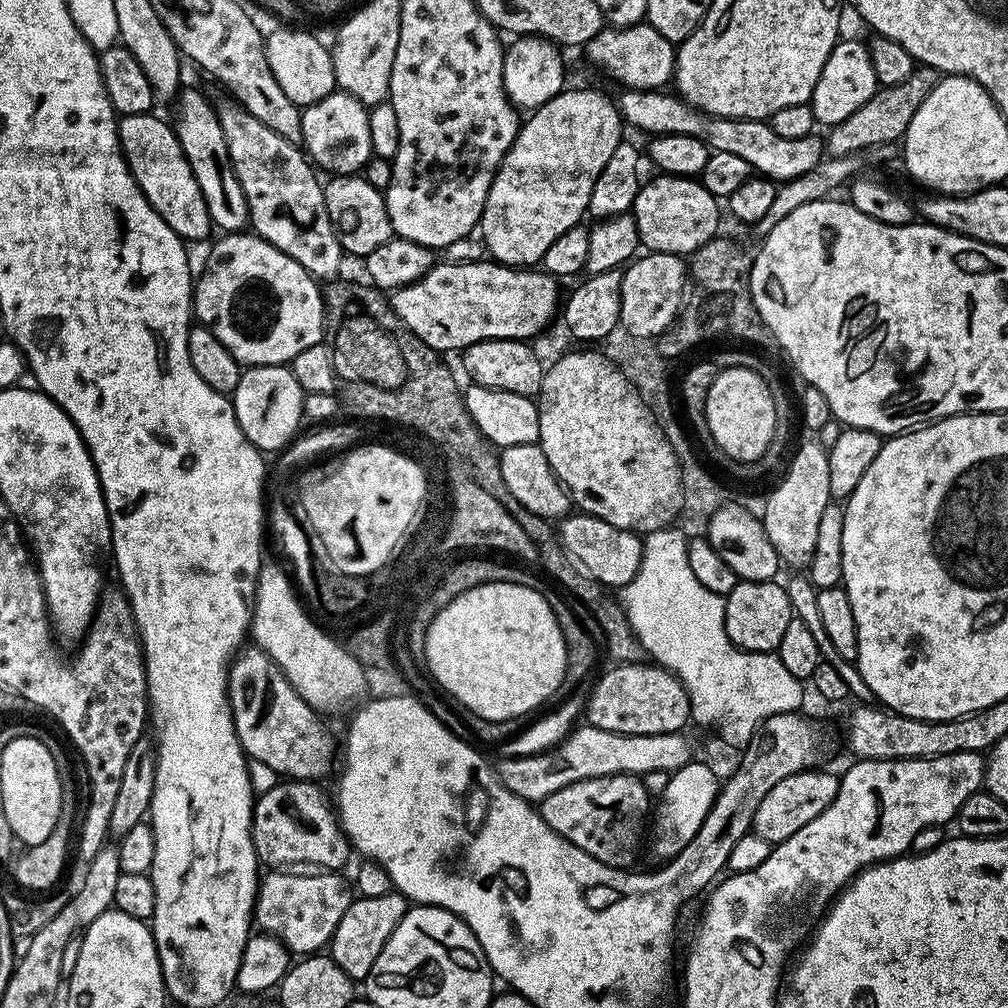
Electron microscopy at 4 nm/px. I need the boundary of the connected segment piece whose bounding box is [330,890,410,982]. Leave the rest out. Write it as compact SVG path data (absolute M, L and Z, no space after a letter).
M395 890L377 897L360 896L353 899L346 914L342 914L342 922L338 922L332 935L330 941L332 961L342 966L342 970L353 982L364 981L370 974L378 954L382 954L382 946L386 946L390 934L394 934L398 922L402 922L409 907L409 901Z

